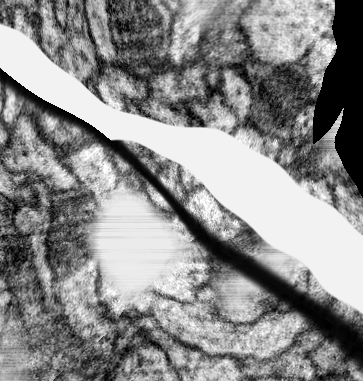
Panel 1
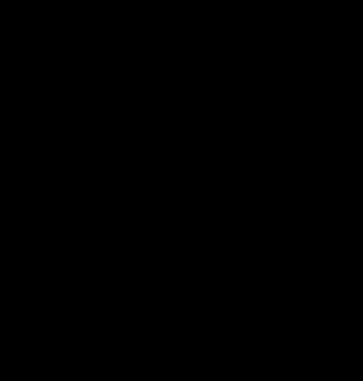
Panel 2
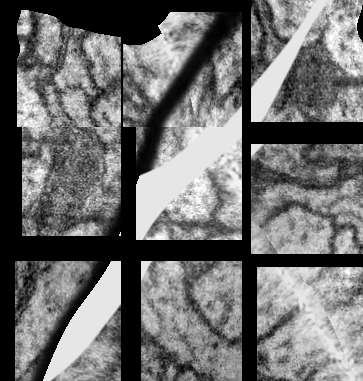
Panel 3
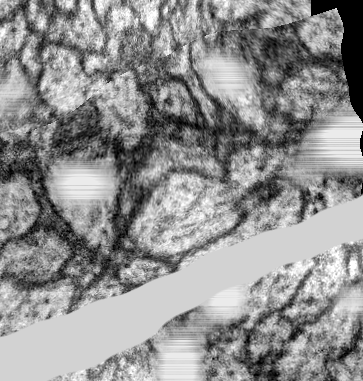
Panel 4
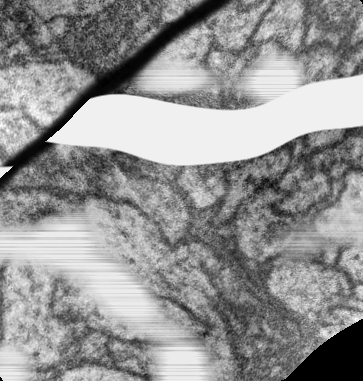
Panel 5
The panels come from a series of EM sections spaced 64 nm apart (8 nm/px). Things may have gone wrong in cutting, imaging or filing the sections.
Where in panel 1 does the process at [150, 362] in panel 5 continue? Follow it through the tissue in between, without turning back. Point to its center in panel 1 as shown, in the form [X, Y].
[358, 217]

